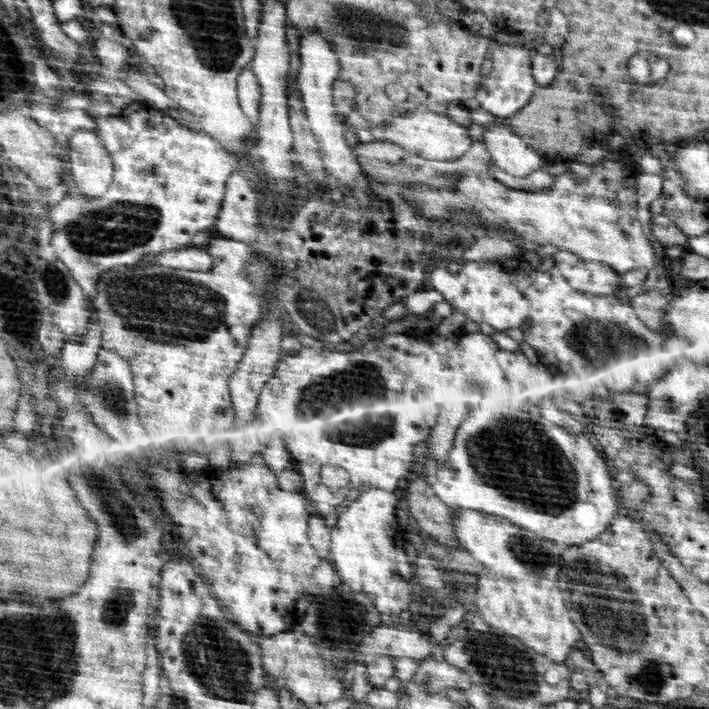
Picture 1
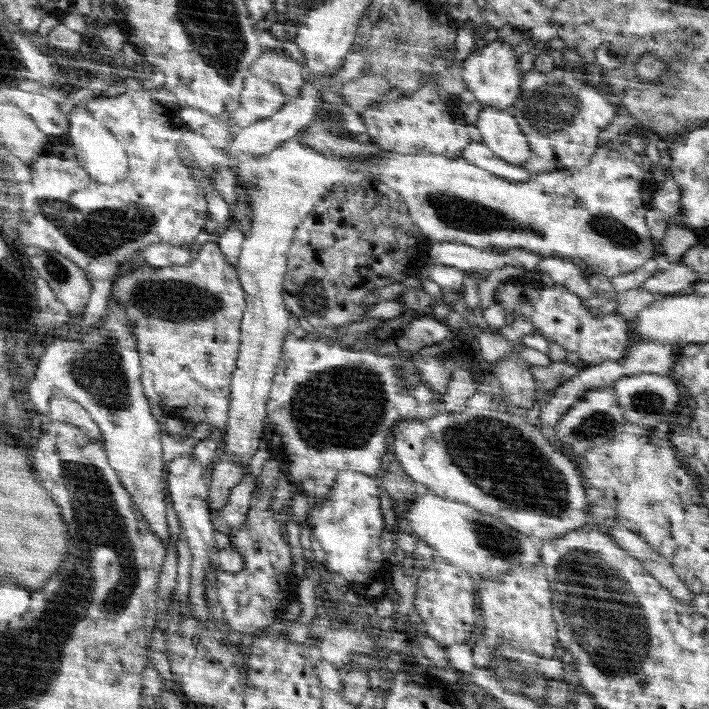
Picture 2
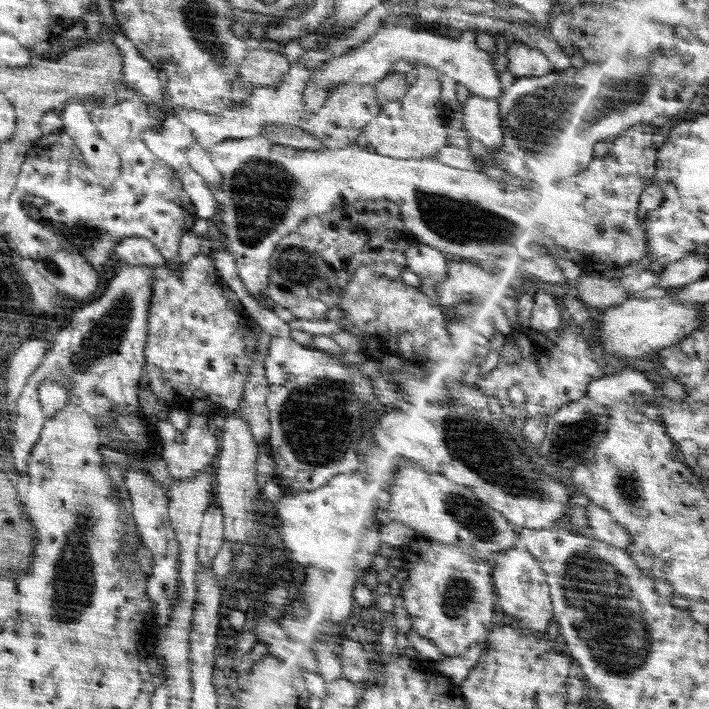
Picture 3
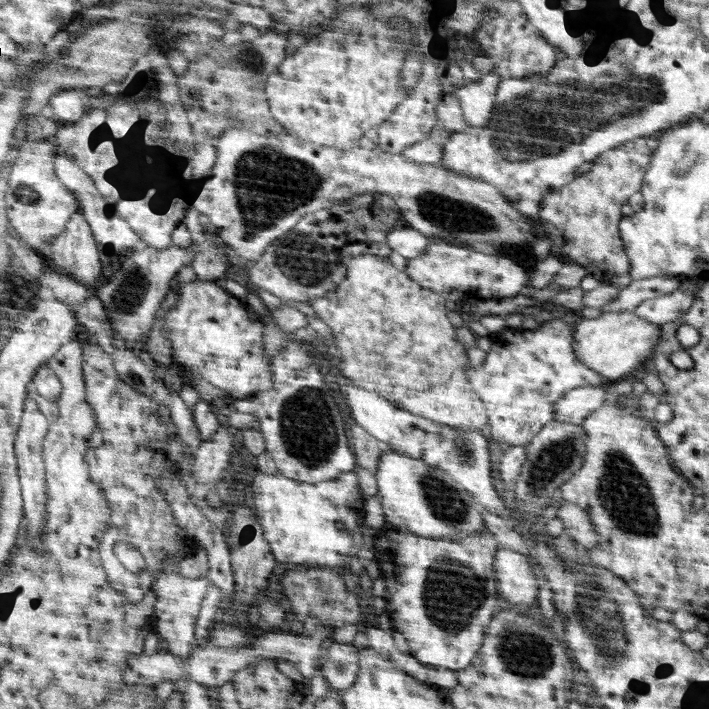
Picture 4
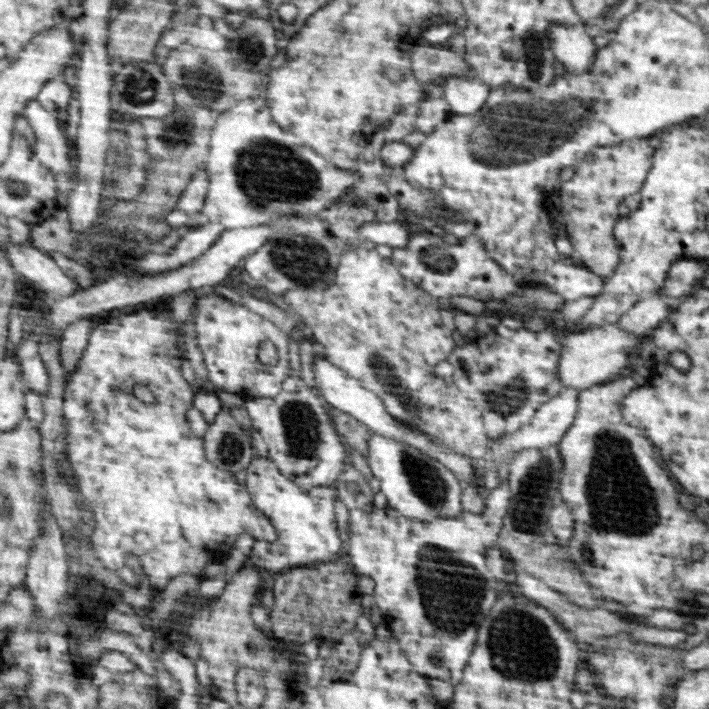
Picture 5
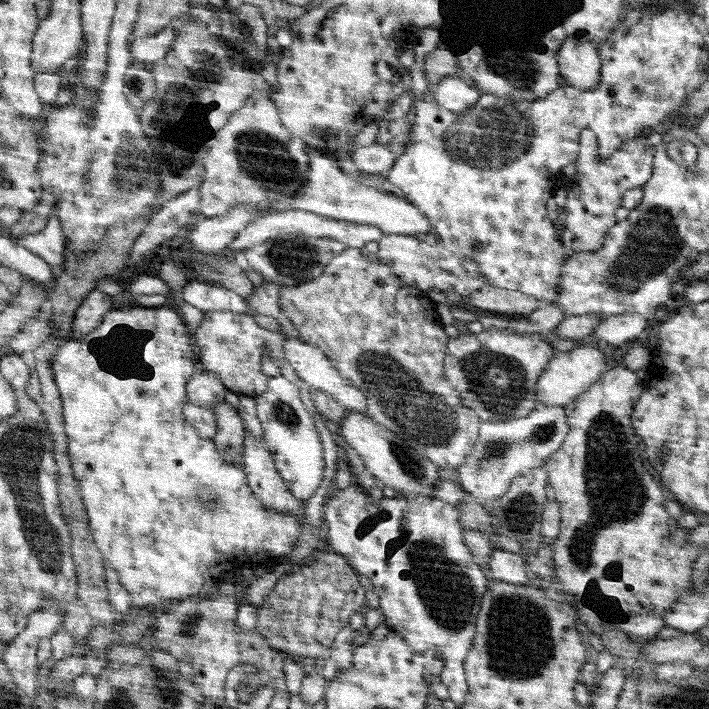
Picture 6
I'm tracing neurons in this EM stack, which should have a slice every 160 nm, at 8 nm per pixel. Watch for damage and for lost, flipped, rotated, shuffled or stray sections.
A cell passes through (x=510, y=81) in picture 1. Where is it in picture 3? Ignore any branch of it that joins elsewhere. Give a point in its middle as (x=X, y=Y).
(x=460, y=58)

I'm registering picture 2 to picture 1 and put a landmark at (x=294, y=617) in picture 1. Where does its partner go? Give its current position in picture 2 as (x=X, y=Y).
(x=288, y=618)

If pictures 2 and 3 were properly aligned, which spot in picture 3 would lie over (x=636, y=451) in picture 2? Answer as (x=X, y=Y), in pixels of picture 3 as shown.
(x=639, y=446)

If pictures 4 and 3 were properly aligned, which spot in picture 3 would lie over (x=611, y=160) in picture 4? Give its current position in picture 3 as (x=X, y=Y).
(x=614, y=155)

